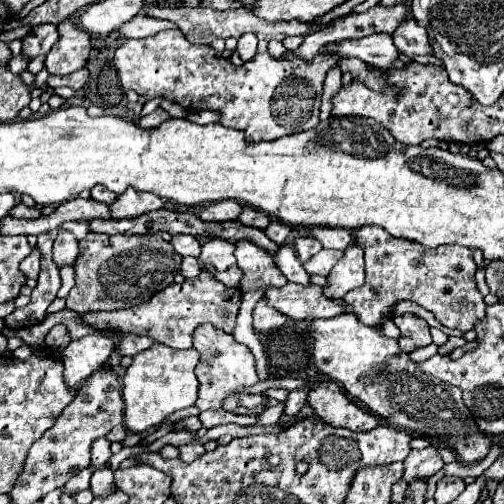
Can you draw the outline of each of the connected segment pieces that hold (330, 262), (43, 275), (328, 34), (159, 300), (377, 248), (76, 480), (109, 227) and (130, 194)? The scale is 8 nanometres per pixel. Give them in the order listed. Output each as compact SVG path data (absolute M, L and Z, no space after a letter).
M321 249L317 255L313 255L303 267L307 269L307 273L311 275L321 275L327 277L329 271L335 267L335 263L343 257L343 251L335 251L335 249Z
M57 231L37 235L37 247L41 251L41 271L37 277L37 287L33 289L31 303L27 307L15 309L9 317L5 317L7 325L17 325L27 317L45 317L47 307L57 297L57 291L61 287L61 277L59 277L59 269L55 269L55 263L51 261L51 247L55 237L57 237Z
M395 5L395 9L373 7L367 13L335 19L333 25L329 25L327 29L321 29L319 33L311 33L311 37L305 37L303 45L297 49L297 55L303 59L311 59L319 53L323 45L329 45L333 41L361 39L373 33L393 33L405 19L405 15L407 7Z
M203 271L195 279L185 279L183 285L169 285L163 291L155 293L149 301L141 305L133 305L127 309L117 311L87 311L79 313L79 321L83 325L89 325L97 331L113 331L117 335L147 335L157 343L169 345L173 349L189 349L191 347L191 335L195 327L201 323L211 323L225 333L231 333L235 327L235 317L241 305L241 291L235 291L231 287L225 287L221 281L217 281L211 273Z
M365 227L365 229L357 231L357 245L361 245L365 249L367 279L365 279L363 287L349 291L343 297L343 303L353 305L353 313L359 317L361 323L365 323L369 327L377 327L383 317L391 315L393 305L399 301L405 301L405 299L415 301L423 309L431 311L443 327L459 329L463 333L471 331L475 321L485 317L485 301L483 301L483 295L479 293L477 283L475 283L477 265L475 265L471 251L467 247L447 245L447 247L439 247L439 249L425 249L423 245L419 245L415 241L395 239L385 229L373 229L373 227Z
M90 465L89 469L83 469L79 471L75 477L71 477L67 481L67 485L63 487L63 493L65 495L75 495L77 491L83 491L83 489L89 489L89 479L91 479L91 473L94 472L94 468Z
M91 219L89 221L89 229L93 233L113 235L113 233L117 233L117 221L113 221L113 219Z
M129 187L125 193L121 193L111 205L111 217L119 219L119 217L139 217L147 211L157 211L161 209L165 203L165 199L153 195L153 193L141 193L133 187Z

